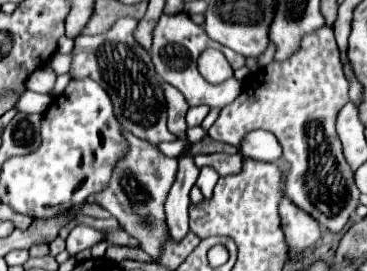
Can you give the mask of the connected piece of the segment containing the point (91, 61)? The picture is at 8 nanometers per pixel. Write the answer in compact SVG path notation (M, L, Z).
M121 17L107 33L101 35L79 35L75 37L75 47L73 47L73 63L69 69L69 75L73 79L79 77L91 77L99 81L113 105L115 105L115 115L119 117L119 123L123 125L125 131L133 133L139 139L147 139L149 143L163 143L163 141L175 141L177 135L173 135L167 129L167 107L165 107L165 97L161 89L161 79L155 73L151 65L151 57L145 49L141 49L135 39L133 39L133 29L137 25L137 19L133 17Z

